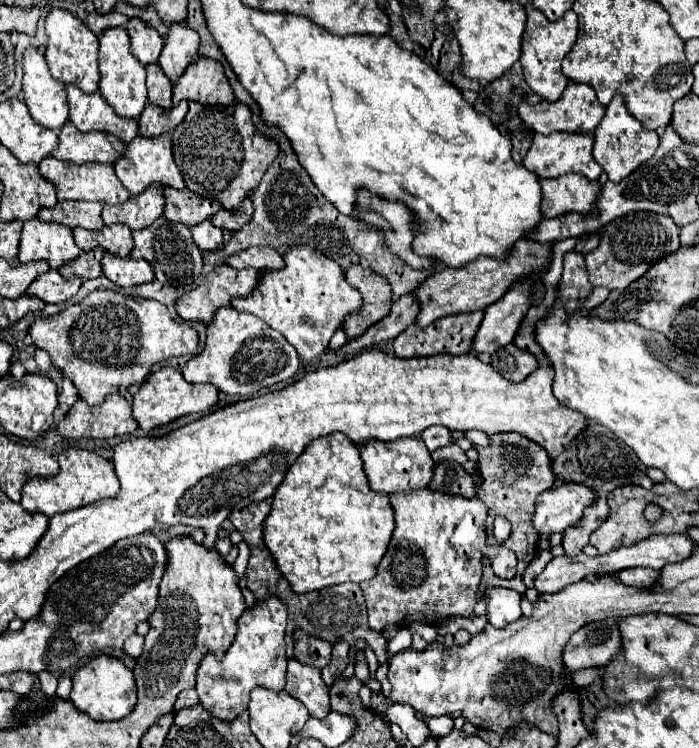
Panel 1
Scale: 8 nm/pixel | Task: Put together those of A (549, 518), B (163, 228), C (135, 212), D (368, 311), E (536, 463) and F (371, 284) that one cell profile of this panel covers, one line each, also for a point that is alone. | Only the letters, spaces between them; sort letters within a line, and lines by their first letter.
A
B
C
D F
E

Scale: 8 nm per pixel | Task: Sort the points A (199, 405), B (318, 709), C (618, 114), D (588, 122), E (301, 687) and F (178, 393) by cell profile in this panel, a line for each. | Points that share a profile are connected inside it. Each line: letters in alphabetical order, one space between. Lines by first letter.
A F
B E
C
D

